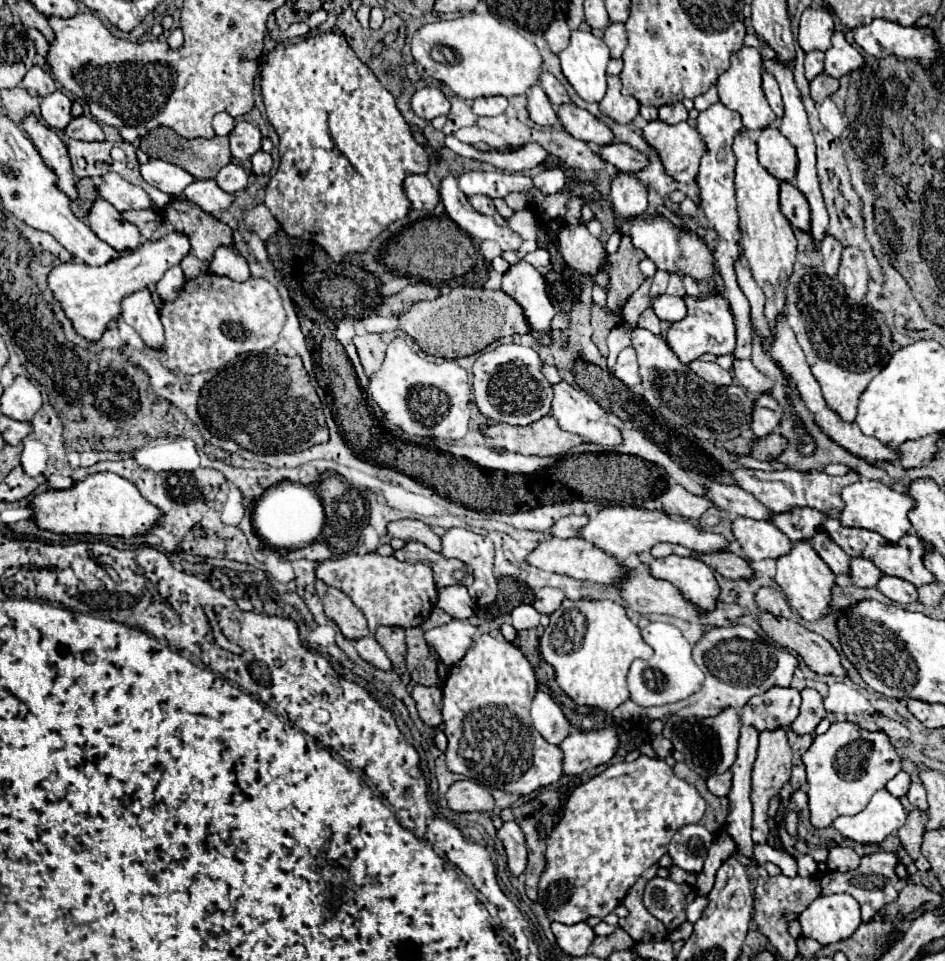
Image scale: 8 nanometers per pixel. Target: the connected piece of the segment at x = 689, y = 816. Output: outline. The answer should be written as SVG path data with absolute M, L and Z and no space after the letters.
M639 756L635 762L611 764L599 776L577 786L569 796L563 818L547 840L547 868L539 880L539 902L553 922L577 924L591 916L605 918L627 896L639 876L667 854L673 834L691 822L699 822L705 812L705 800L697 788L673 774L665 760Z

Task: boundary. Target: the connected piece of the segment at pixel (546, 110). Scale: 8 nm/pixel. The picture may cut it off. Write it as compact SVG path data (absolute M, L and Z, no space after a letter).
M535 86L535 88L529 88L527 92L527 108L529 108L529 116L535 124L539 126L555 126L559 124L559 116L557 116L557 110L555 106L547 100L547 94L543 92L541 86Z

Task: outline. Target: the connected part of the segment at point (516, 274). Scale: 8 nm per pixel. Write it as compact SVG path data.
M519 260L503 274L501 290L515 298L527 316L531 328L535 328L541 344L549 344L549 324L555 316L555 308L545 290L545 278L529 262Z

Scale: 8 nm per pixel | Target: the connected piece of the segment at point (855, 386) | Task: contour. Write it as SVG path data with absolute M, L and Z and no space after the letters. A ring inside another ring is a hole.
M795 268L787 280L785 294L785 316L805 352L813 376L821 384L827 406L845 422L853 422L861 394L889 364L897 350L885 316L879 310L869 310L867 306L849 298L839 280L835 282L827 274L821 276L815 268ZM805 276L807 292L803 290Z

